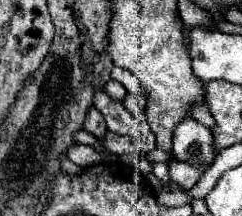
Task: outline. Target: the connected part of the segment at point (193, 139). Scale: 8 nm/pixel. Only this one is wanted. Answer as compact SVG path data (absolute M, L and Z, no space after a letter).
M186 116L180 124L176 124L172 144L174 144L174 148L172 148L174 158L182 160L182 162L210 166L216 156L216 152L212 148L210 130L204 128L192 116Z

